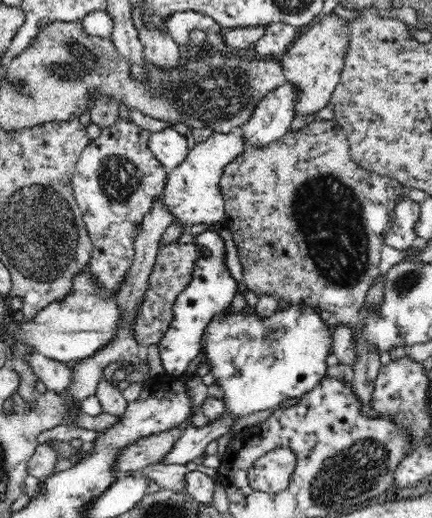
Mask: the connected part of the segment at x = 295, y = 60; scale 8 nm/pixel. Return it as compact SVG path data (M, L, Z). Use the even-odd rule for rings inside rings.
M332 12L314 21L306 28L303 35L299 34L291 47L280 58L285 77L301 92L295 106L298 116L317 113L318 110L329 105L344 68L349 39L350 21Z

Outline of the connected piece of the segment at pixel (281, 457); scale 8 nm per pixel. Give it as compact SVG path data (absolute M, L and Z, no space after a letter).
M278 446L253 462L248 482L254 490L278 494L289 487L296 467L297 454L287 446Z

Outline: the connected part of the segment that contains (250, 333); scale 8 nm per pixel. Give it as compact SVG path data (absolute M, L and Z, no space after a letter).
M292 304L263 319L256 312L244 315L233 309L216 315L204 333L201 348L206 350L207 361L212 362L211 373L226 395L223 400L227 413L204 428L196 428L191 423L185 425L180 439L159 462L192 467L211 440L226 435L232 418L276 407L283 400L302 397L314 390L328 372L328 322L320 319L316 308Z

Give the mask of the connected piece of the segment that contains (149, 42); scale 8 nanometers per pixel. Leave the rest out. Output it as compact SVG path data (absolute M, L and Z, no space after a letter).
M139 27L140 42L143 46L145 60L152 63L156 69L177 69L180 62L180 49L169 34L159 30L147 30Z

